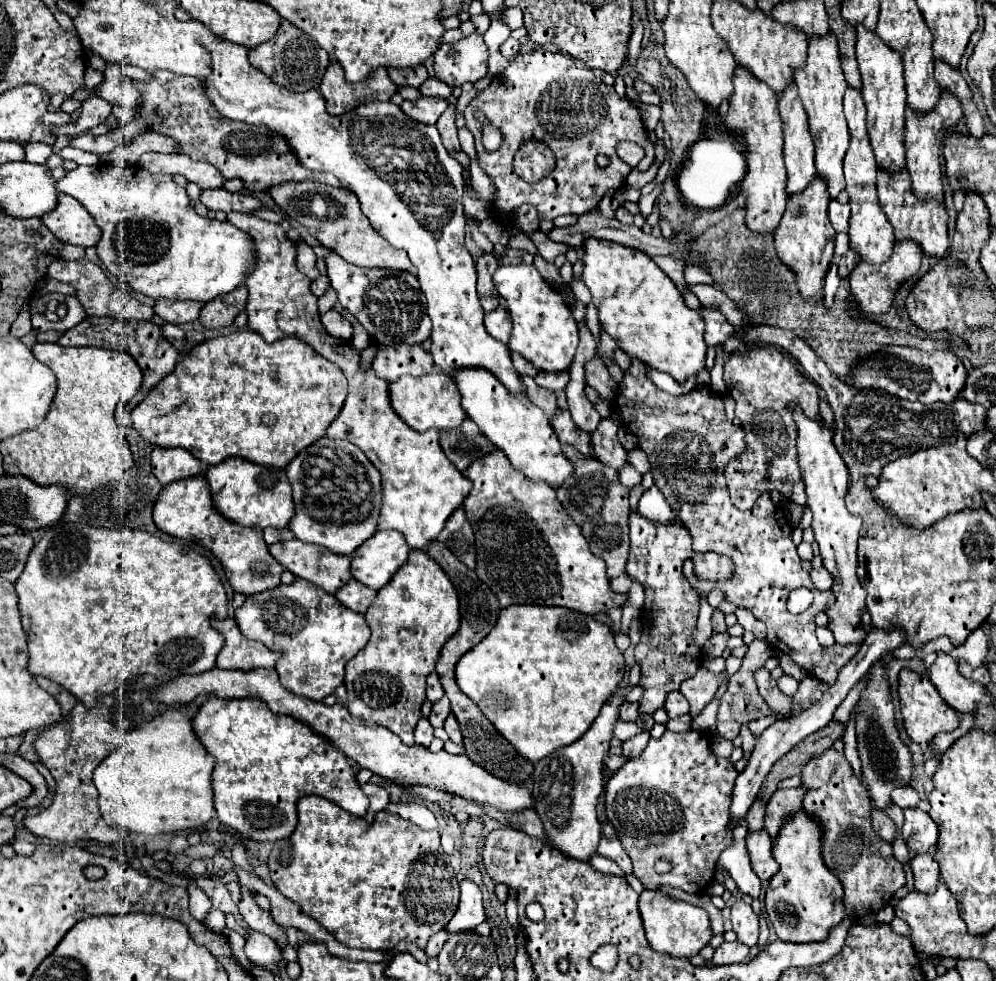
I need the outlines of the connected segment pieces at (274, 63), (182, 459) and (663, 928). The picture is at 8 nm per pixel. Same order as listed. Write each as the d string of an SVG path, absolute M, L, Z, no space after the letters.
M287 20L281 22L277 34L271 40L249 50L249 60L251 60L251 66L259 68L263 74L267 74L271 80L285 86L291 92L307 92L307 90L319 88L319 80L323 78L329 66L327 52L321 50L311 36L303 34Z
M155 446L151 452L151 468L155 478L167 486L175 480L191 478L201 474L201 464L185 448L161 448Z
M645 890L639 898L639 912L643 918L645 934L655 952L669 954L673 958L691 958L699 954L701 948L705 948L711 940L711 928L709 928L709 916L703 908L697 908L689 902L675 900L659 890Z

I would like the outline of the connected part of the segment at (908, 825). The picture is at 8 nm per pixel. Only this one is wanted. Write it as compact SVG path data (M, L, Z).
M919 808L905 810L905 824L903 824L903 838L911 852L923 854L931 846L937 844L937 824L931 816Z

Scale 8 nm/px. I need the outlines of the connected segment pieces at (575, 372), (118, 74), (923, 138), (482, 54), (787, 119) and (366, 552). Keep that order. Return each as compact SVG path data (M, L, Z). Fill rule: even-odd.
M593 352L591 354L577 354L577 358L573 360L573 364L571 364L571 368L569 368L569 372L571 372L571 380L569 380L569 384L567 384L567 402L569 402L569 412L571 412L571 418L573 418L573 422L581 428L581 430L585 430L585 432L593 432L595 428L597 428L597 424L599 424L599 420L601 420L601 416L595 412L595 408L593 408L593 404L587 400L587 396L585 396L585 374L583 374L583 364L589 360L593 356Z
M107 64L105 82L97 90L99 96L113 106L113 112L105 124L119 128L135 118L139 106L139 90L123 74L119 64Z
M949 92L941 94L939 104L933 112L919 116L911 108L907 108L905 114L905 150L907 150L907 172L911 176L911 188L913 194L921 200L943 200L943 184L941 184L941 166L939 166L939 150L943 144L945 134L961 120L963 112L959 106L959 100L951 96Z
M471 34L455 44L441 44L441 48L435 52L435 78L445 82L447 86L455 88L455 86L461 86L465 82L477 82L481 80L485 74L487 74L487 46L483 42L483 36L481 34Z
M789 84L779 100L779 114L785 134L783 158L787 166L787 194L795 196L803 192L817 174L813 162L813 140L795 84Z
M375 532L351 556L351 576L371 590L381 590L407 562L409 546L399 532Z

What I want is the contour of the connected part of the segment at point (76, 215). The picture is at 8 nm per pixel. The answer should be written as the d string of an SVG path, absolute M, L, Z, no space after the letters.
M59 192L59 204L53 212L45 214L41 222L65 244L75 246L95 246L99 240L99 228L95 226L91 214L71 196Z

